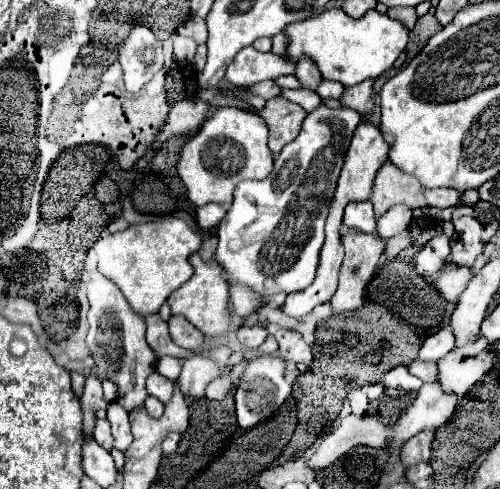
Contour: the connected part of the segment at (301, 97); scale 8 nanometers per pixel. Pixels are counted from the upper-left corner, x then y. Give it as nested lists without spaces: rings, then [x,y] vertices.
[[[282,89],[282,97],[288,101],[294,101],[294,103],[300,103],[300,107],[304,107],[308,113],[312,109],[316,109],[322,101],[316,93],[306,91],[306,89]]]

